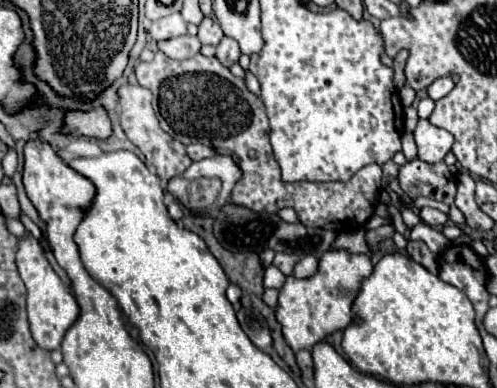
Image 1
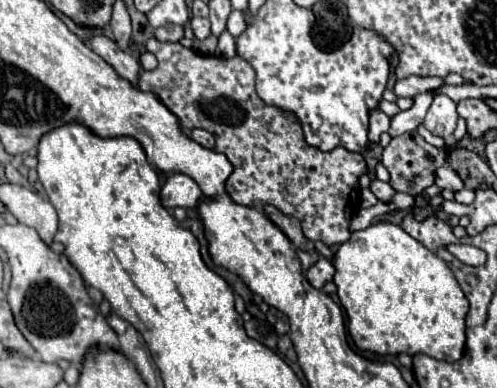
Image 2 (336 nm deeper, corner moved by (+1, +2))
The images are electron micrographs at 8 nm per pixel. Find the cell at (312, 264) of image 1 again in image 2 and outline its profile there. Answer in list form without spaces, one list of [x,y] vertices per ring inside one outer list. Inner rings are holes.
[[[320,258],[320,260],[306,272],[308,282],[310,282],[314,288],[318,288],[318,290],[320,290],[328,280],[332,280],[332,276],[334,276],[334,266],[332,266],[332,262],[326,260],[326,258]]]

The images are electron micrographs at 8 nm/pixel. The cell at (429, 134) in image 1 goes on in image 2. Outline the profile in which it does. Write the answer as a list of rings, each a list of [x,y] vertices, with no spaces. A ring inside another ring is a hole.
[[[436,94],[432,106],[428,108],[424,126],[440,138],[450,138],[452,132],[456,130],[456,120],[458,120],[458,112],[456,112],[456,104],[446,96],[446,94]]]

